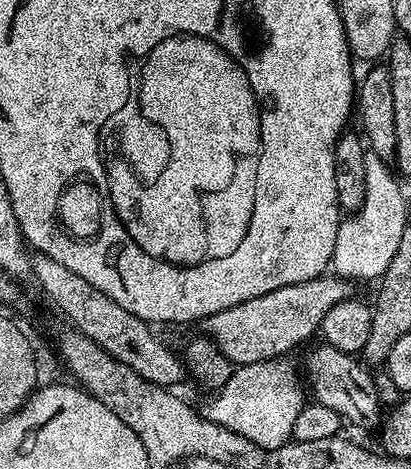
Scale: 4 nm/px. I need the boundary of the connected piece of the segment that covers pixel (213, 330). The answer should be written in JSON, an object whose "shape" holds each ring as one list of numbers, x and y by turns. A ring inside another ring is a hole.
{"shape":[[336,275,314,277,305,283,269,291,237,307,217,311,217,315,203,318,201,328,216,349,229,354,232,366,274,361,320,330,327,312,337,303,348,300,347,287,348,282]]}

